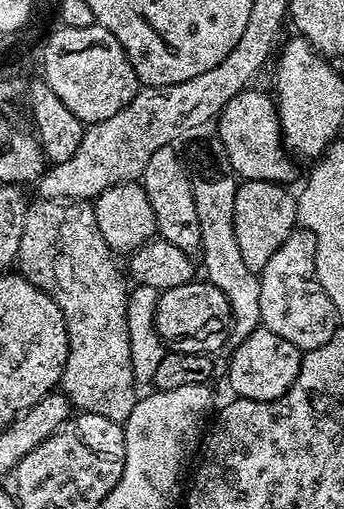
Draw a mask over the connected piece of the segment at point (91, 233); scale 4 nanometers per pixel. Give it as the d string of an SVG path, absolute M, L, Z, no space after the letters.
M55 198L33 202L22 229L20 248L16 254L19 274L31 281L42 293L56 302L68 334L68 356L58 384L77 412L101 415L123 424L130 417L138 398L138 380L132 368L130 333L128 332L129 280L116 268L114 252L106 245L106 237L98 229L96 208L88 201L57 201Z

